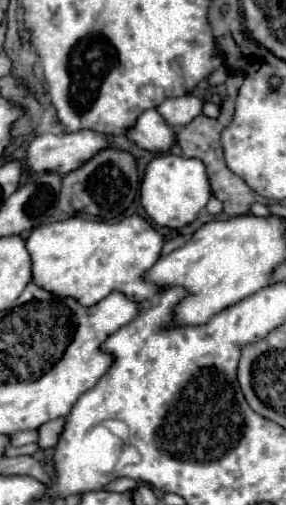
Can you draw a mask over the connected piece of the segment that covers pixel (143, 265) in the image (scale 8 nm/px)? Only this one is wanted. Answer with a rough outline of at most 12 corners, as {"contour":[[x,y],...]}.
{"contour":[[141,215],[81,217],[29,235],[33,281],[95,305],[143,279],[163,235]]}

